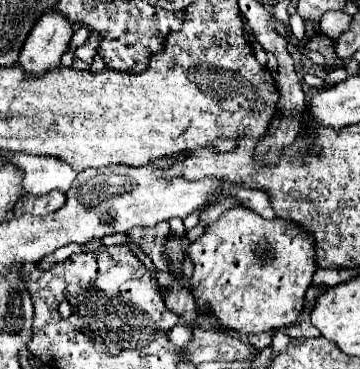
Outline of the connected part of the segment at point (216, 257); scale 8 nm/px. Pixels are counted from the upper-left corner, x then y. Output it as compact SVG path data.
M246 206L228 208L206 232L188 248L194 262L192 294L198 308L208 306L216 318L220 330L236 330L242 334L276 332L294 324L304 306L304 294L312 286L312 276L318 268L314 262L314 236L298 228L298 224L286 224L286 220L266 220Z

